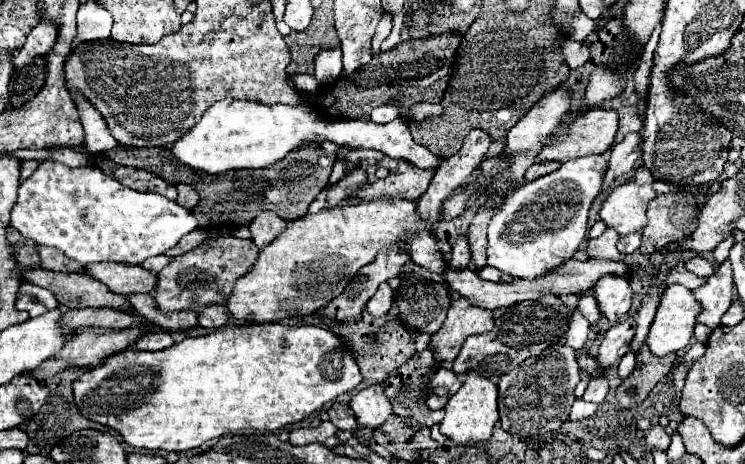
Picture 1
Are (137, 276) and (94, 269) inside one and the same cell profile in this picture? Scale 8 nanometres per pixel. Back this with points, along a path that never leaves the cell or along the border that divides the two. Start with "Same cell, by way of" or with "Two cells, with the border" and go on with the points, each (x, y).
Same cell, by way of (115, 269)

